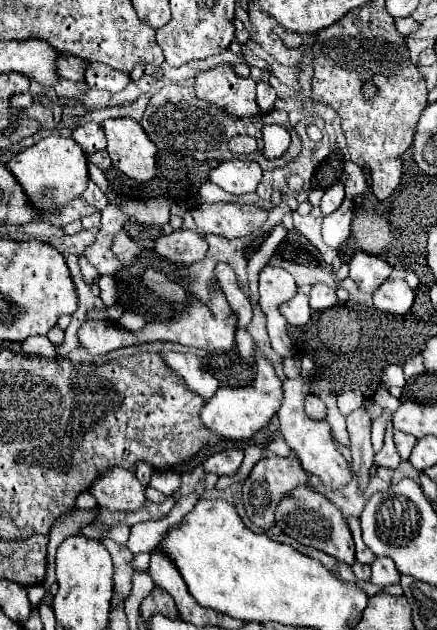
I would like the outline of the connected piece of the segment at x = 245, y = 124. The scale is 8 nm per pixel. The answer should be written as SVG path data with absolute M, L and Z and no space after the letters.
M180 85L162 87L150 99L150 103L144 111L144 117L140 121L148 139L158 147L156 177L152 181L144 183L148 187L148 197L162 195L162 197L168 197L174 201L194 199L196 195L188 195L188 193L192 193L192 189L196 189L200 183L204 183L216 165L220 165L226 159L232 159L232 153L228 153L226 143L228 143L228 139L232 139L234 135L240 135L240 133L246 133L260 143L262 149L258 149L252 155L252 159L258 161L264 171L270 171L274 167L282 167L282 165L290 163L300 151L300 137L294 131L294 141L290 143L288 153L284 153L278 159L266 159L262 129L264 129L264 125L270 125L270 123L282 125L286 131L294 131L292 125L288 123L288 115L284 111L272 111L272 113L256 115L256 117L248 117L248 119L228 119L228 115L224 115L224 111L220 111L218 107L208 107L204 101L196 99L192 87L180 87Z

